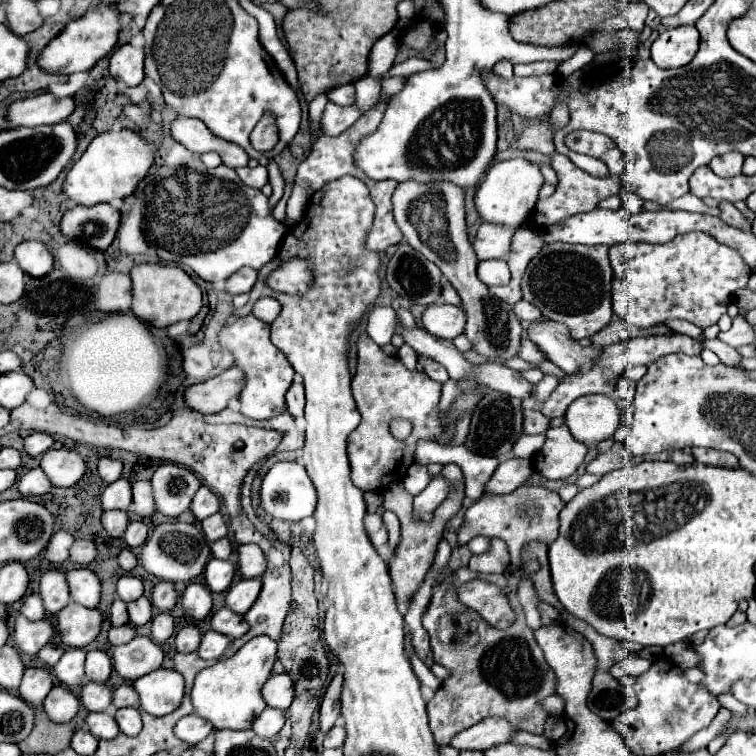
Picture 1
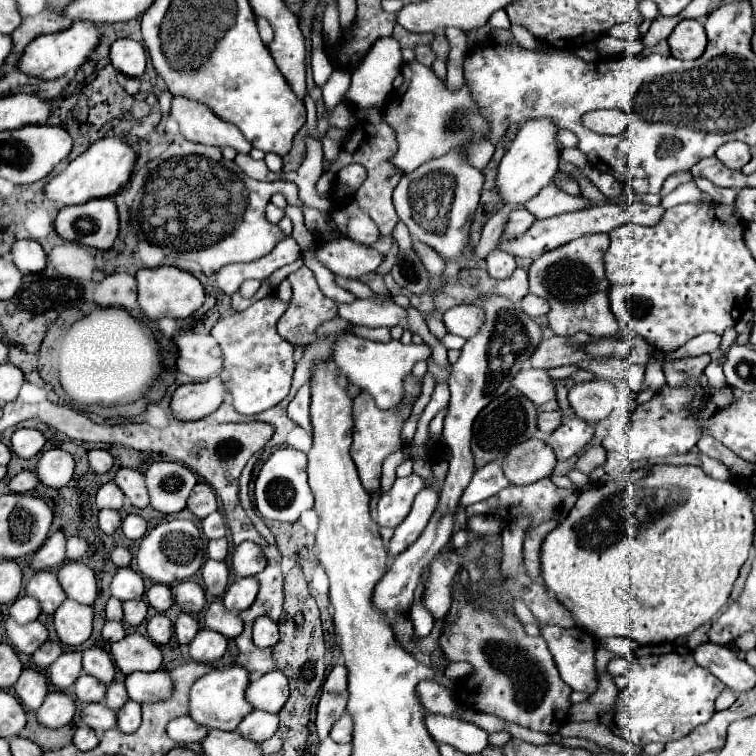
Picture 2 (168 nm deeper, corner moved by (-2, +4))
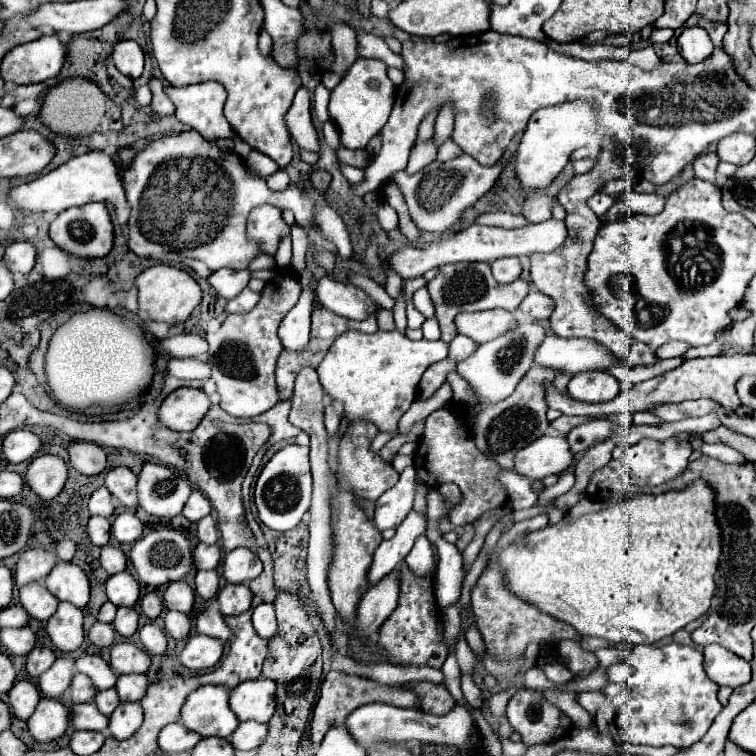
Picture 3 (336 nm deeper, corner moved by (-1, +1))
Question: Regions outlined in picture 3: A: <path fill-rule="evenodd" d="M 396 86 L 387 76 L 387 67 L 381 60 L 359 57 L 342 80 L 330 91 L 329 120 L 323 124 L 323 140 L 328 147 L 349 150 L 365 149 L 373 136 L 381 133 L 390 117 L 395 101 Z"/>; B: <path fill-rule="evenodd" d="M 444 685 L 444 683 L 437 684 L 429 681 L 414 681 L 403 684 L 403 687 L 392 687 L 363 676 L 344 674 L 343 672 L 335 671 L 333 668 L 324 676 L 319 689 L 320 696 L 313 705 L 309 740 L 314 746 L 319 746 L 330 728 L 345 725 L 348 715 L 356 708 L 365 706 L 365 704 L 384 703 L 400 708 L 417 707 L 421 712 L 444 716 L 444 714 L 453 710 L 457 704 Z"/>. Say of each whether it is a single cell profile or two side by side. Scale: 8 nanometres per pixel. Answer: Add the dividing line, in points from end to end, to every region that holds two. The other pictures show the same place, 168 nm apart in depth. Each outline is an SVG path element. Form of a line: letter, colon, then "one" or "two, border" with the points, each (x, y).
A: two, border (329, 120), (337, 129), (341, 146)
B: two, border (403, 687), (415, 695), (417, 706)

